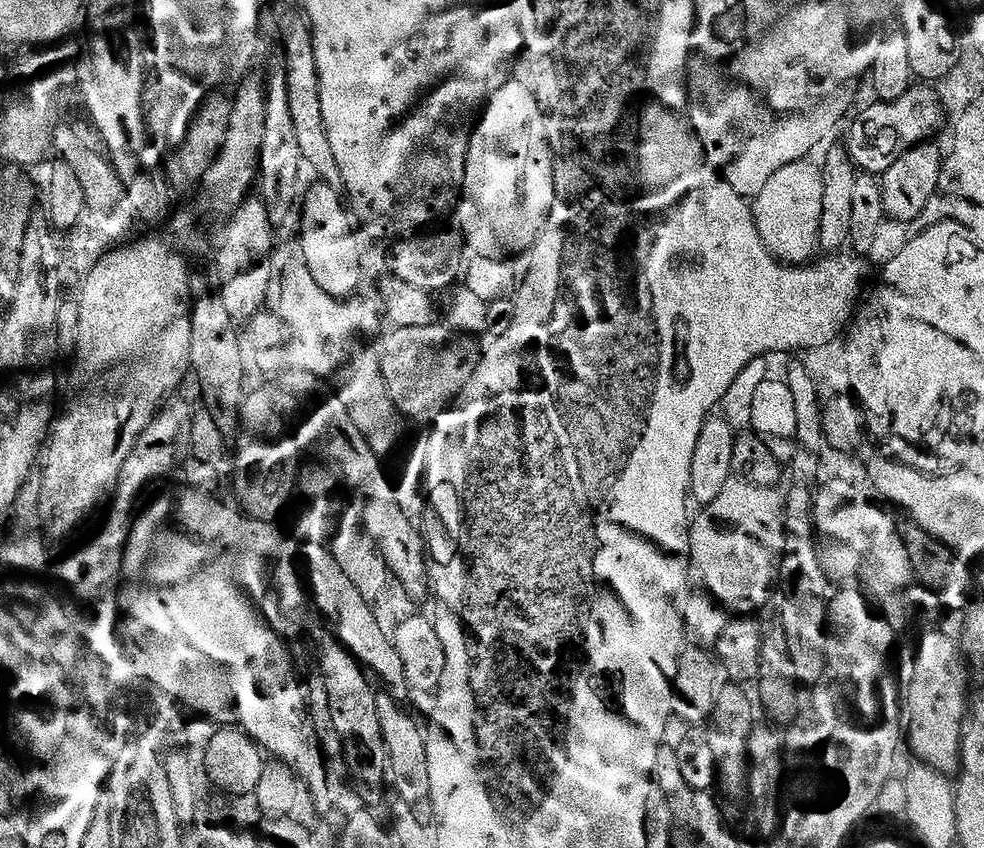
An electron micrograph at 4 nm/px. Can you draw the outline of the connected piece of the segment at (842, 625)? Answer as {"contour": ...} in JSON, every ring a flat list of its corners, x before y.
{"contour":[[859,587,841,588,844,589,831,597,828,606,828,666,831,675,836,675,848,687,852,695,851,707,857,713,884,716,902,704,902,684,896,681,896,672,892,669,892,647,896,644,897,633]]}

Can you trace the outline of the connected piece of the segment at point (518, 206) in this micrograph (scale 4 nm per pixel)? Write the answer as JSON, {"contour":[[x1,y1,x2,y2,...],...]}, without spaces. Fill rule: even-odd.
{"contour":[[504,83,479,120,468,143,458,228,477,257,500,260,511,252,527,253,539,240,556,201,554,156,548,141,548,117,527,83]]}

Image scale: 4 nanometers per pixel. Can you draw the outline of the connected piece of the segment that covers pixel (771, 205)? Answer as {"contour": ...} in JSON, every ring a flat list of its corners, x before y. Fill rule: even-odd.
{"contour":[[807,159,782,166,782,170,778,170,778,174,766,182,762,194,754,197,752,204,762,242,766,242,769,252,777,260,789,266,807,265,818,252,824,173,819,163,812,163,811,159]]}

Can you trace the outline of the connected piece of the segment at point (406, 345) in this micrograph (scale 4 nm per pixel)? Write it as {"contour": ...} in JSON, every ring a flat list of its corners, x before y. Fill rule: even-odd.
{"contour":[[440,322,428,326,393,327,390,332,383,337,380,352,380,369,389,398,401,417,435,421,456,403,470,378,474,378,482,348,475,344,477,341,471,335]]}

